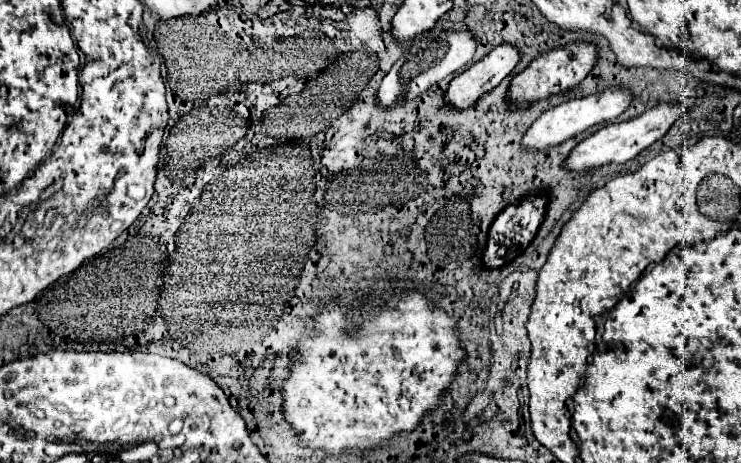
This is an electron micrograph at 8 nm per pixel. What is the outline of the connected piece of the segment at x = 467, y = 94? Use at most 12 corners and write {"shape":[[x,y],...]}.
{"shape":[[512,45],[494,47],[450,81],[444,105],[464,111],[516,67]]}

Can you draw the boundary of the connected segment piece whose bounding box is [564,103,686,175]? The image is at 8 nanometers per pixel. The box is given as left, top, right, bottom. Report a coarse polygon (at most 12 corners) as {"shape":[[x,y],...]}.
{"shape":[[660,103],[578,143],[564,167],[582,175],[626,163],[686,111]]}

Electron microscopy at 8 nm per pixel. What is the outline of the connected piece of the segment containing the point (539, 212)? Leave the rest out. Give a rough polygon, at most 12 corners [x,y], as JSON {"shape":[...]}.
{"shape":[[544,197],[506,207],[488,231],[484,269],[512,263],[532,243]]}

